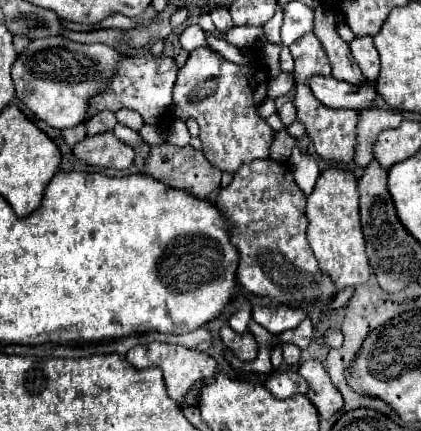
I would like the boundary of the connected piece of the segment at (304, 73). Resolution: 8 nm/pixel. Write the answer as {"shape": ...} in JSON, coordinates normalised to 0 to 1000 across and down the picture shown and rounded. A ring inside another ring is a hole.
{"shape":[[[722,79],[717,88],[708,88],[708,97],[689,107],[689,121],[703,139],[698,176],[736,181],[736,172],[789,172],[774,121],[746,79]]]}

